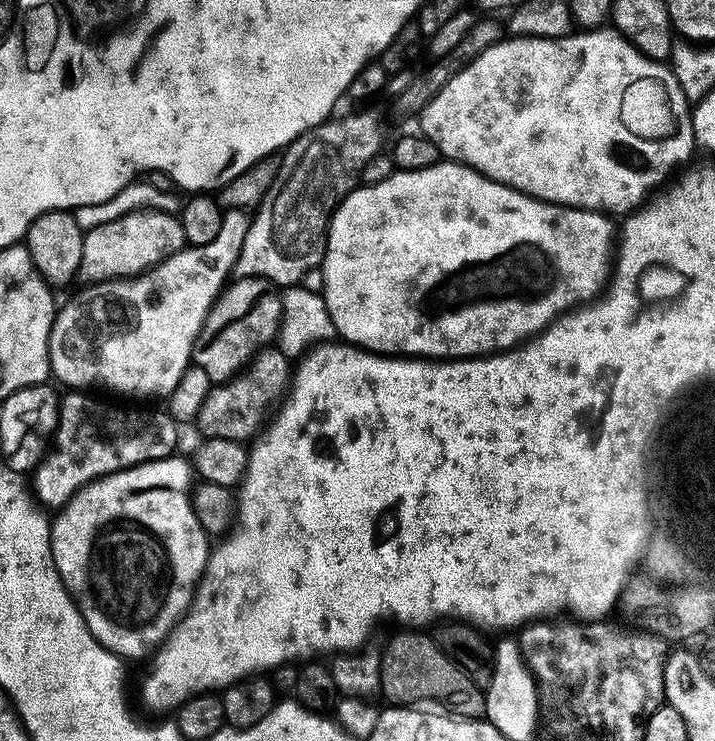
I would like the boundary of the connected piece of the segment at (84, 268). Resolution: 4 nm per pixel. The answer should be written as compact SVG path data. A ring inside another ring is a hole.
M151 210L127 212L124 216L114 218L114 222L106 222L85 231L78 276L81 281L93 280L91 283L96 286L111 280L135 278L169 260L184 247L183 226L173 213Z

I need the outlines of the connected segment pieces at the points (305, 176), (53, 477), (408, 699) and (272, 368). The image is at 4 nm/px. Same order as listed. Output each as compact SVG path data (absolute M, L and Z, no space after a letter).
M360 112L345 120L336 119L329 119L311 129L283 149L283 160L277 177L255 209L248 225L248 233L236 259L234 272L237 277L261 276L272 286L296 286L311 268L321 267L324 246L328 239L328 221L332 219L336 207L361 183L360 171L366 166L366 162L370 162L370 158L381 155L383 148L380 147L384 144L384 128L380 125L378 113Z
M84 390L65 392L68 393L61 395L58 400L56 429L50 447L40 457L30 476L31 491L45 509L63 509L88 484L151 460L161 460L177 451L178 424L173 420L171 411L164 409L163 412L160 408L123 408L120 404L95 400L87 396L89 393Z
M420 630L404 631L408 632L400 632L382 644L379 691L384 692L387 703L392 706L420 706L425 703L423 700L433 700L436 703L433 705L443 706L457 717L483 717L484 692L481 685L473 682L467 672L451 660L431 635L423 636Z
M269 346L257 352L238 375L213 387L206 402L202 404L198 417L198 425L200 424L201 430L205 432L203 435L208 438L251 441L265 427L270 416L268 407L275 400L280 402L288 396L293 375L293 361L286 353L281 352L279 347Z

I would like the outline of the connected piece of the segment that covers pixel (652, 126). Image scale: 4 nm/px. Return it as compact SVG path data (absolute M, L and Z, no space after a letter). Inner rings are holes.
M601 26L595 30L580 30L553 40L533 36L505 38L500 43L490 46L478 58L474 58L461 72L454 74L454 78L450 78L450 82L446 82L446 86L438 90L438 94L422 109L419 116L419 131L426 138L430 138L434 146L438 146L445 161L464 164L494 182L525 192L526 195L534 196L538 200L547 200L550 204L603 210L608 214L631 214L637 211L649 199L648 192L655 193L655 188L679 164L686 163L692 156L692 148L697 147L696 135L692 129L690 101L682 94L682 86L678 86L671 67L667 63L644 56L628 39L608 26Z

